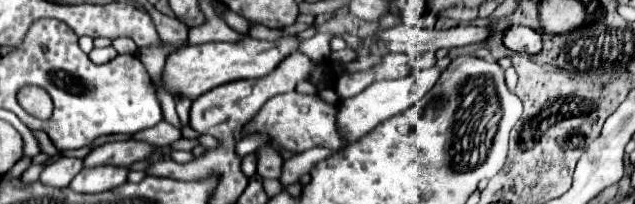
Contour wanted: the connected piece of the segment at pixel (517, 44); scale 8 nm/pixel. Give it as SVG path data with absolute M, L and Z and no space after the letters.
M511 25L503 33L503 45L515 53L535 55L541 51L541 35L523 25Z

